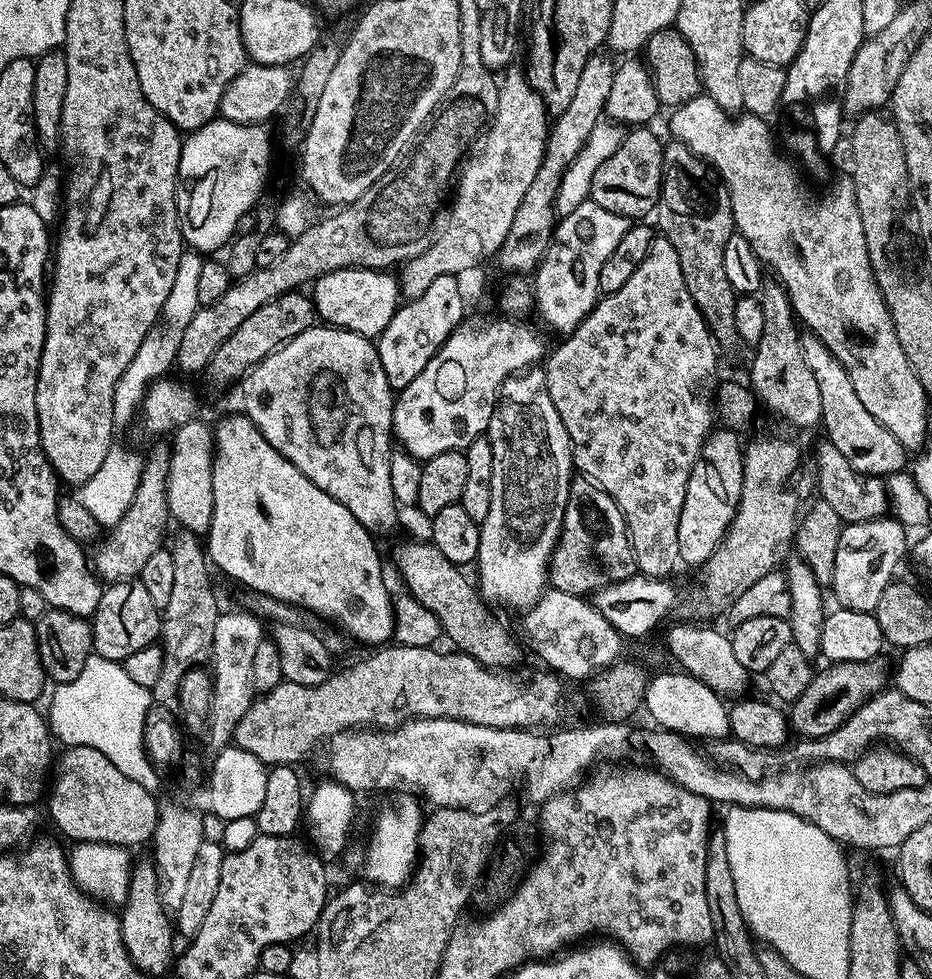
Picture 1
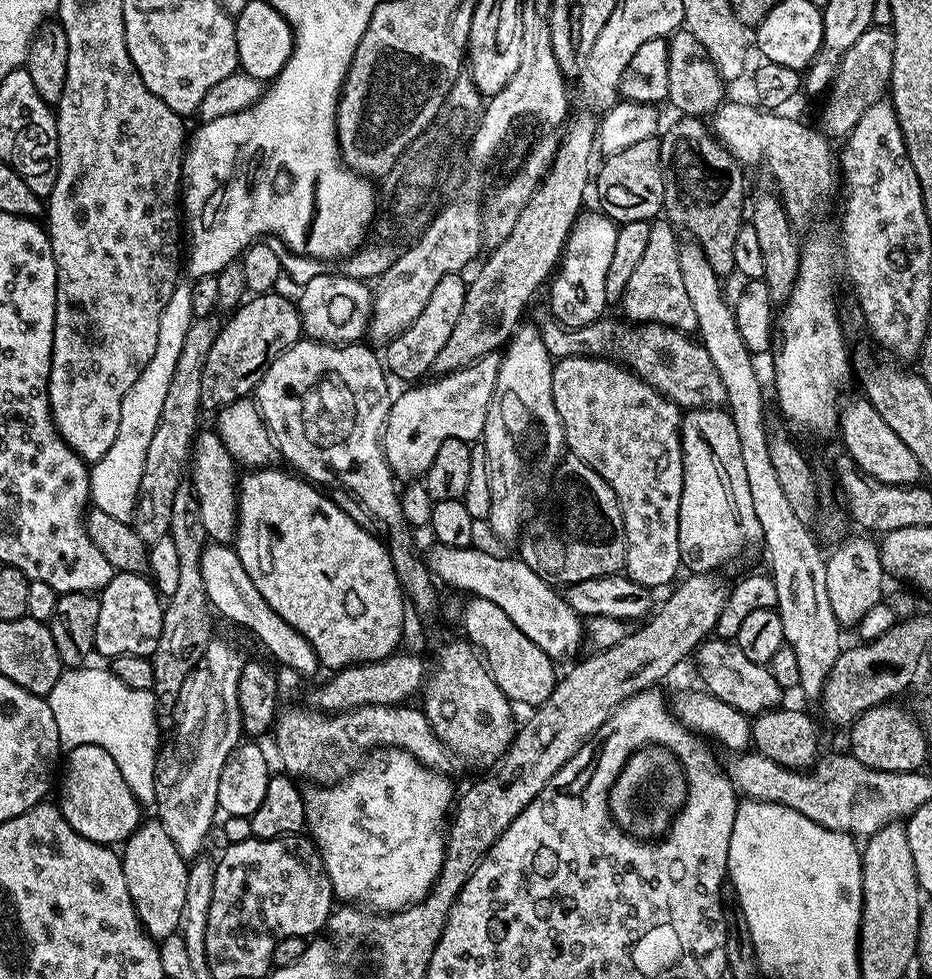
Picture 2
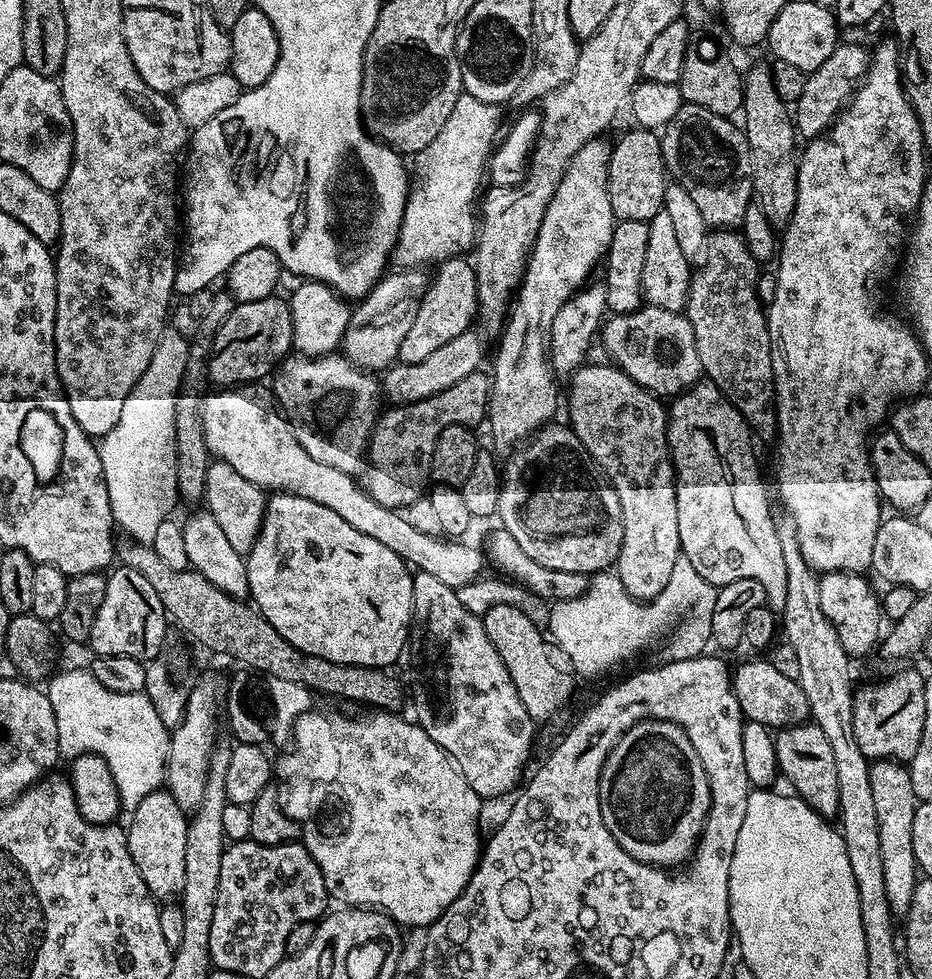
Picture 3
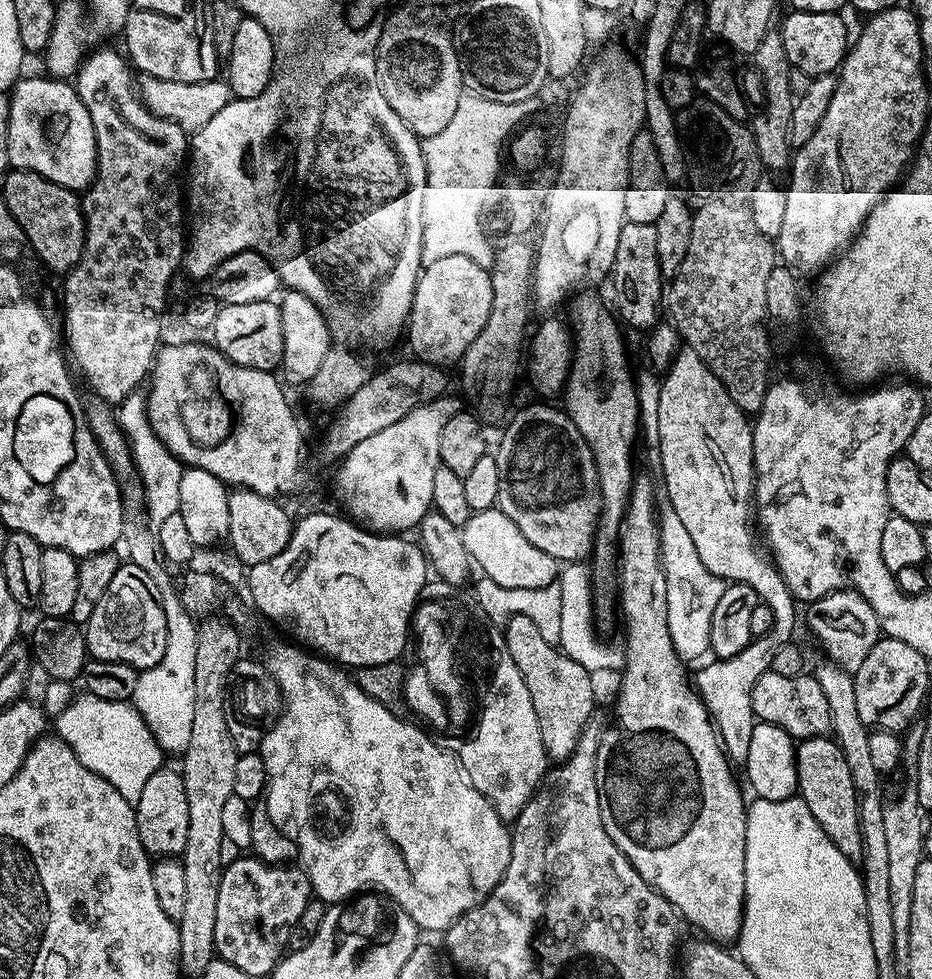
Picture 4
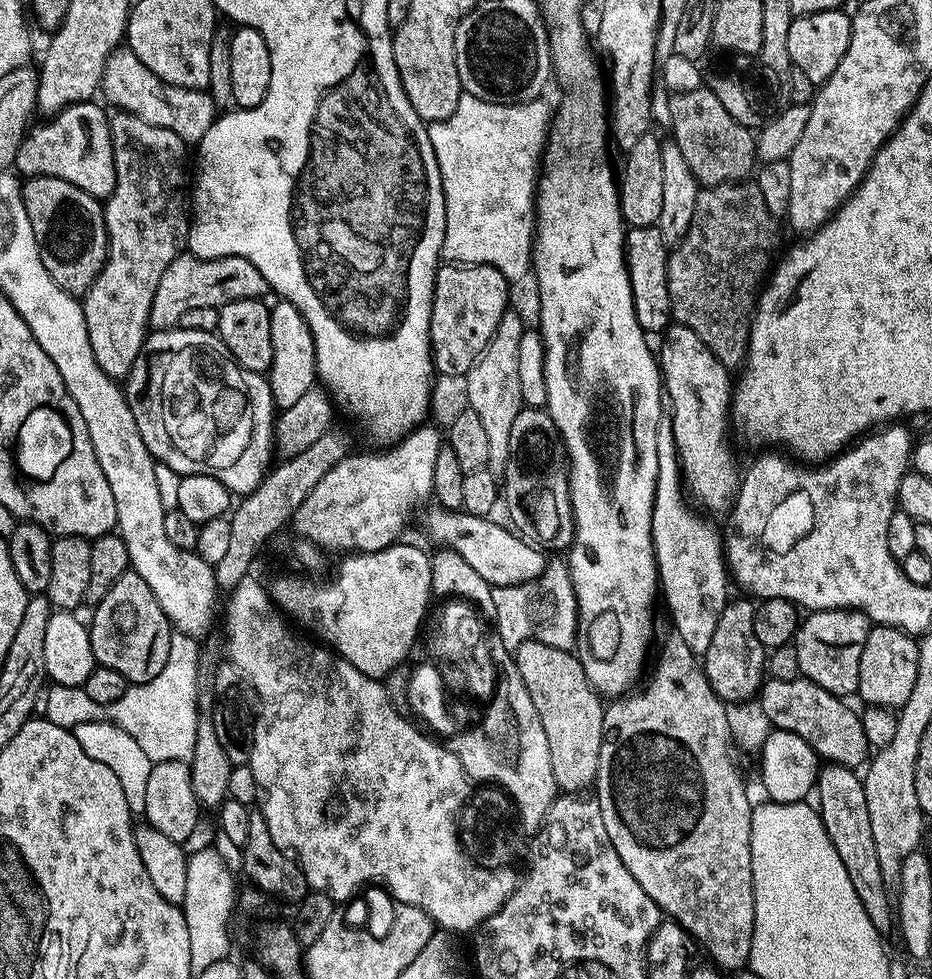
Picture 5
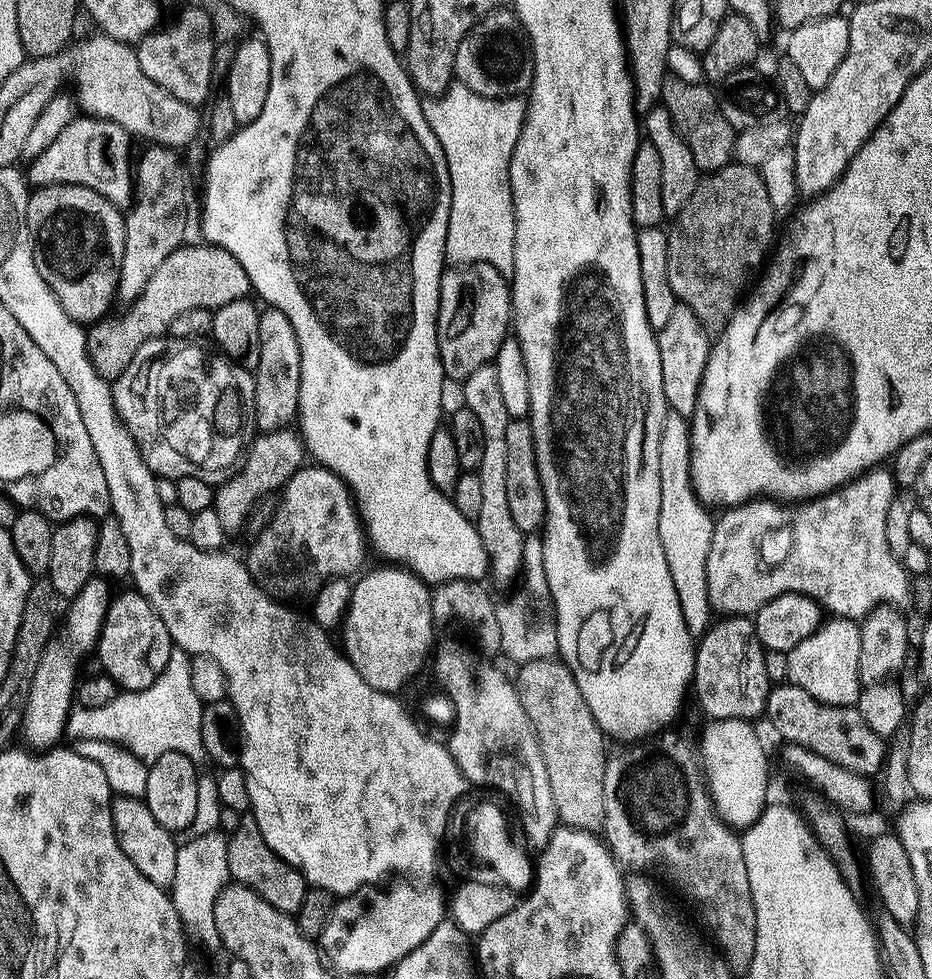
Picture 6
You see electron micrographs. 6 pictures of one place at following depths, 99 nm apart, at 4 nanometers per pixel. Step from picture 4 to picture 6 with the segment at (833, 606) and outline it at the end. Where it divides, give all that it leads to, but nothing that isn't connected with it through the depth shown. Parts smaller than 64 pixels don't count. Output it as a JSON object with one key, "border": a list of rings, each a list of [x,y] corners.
{"border":[[[828,618],[810,638],[802,638],[787,652],[787,683],[806,690],[818,702],[833,704],[843,708],[855,705],[860,697],[860,626],[855,620]]]}

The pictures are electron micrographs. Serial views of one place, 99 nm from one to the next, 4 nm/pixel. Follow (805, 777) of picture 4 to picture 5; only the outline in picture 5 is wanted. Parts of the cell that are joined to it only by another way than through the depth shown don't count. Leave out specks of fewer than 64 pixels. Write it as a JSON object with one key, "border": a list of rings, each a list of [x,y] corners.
{"border":[[[825,763],[816,777],[814,785],[815,803],[822,818],[822,826],[846,866],[846,874],[862,902],[862,910],[870,914],[870,922],[881,934],[888,934],[894,928],[894,902],[889,896],[889,884],[882,878],[882,866],[878,863],[878,854],[874,850],[874,833],[870,831],[870,810],[866,810],[866,790],[864,781],[851,768],[840,764]]]}

